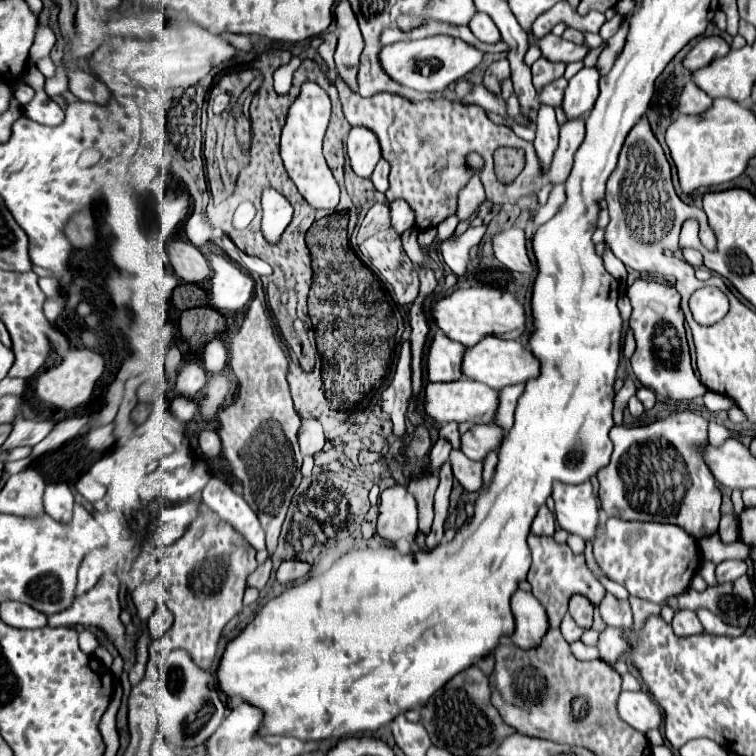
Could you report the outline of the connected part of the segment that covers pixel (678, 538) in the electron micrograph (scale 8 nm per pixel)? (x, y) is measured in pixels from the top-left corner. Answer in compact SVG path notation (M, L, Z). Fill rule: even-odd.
M608 518L604 532L596 536L594 558L610 580L622 584L632 596L654 604L662 604L672 594L684 594L700 566L696 538L688 536L682 528L658 522L626 522L620 518Z

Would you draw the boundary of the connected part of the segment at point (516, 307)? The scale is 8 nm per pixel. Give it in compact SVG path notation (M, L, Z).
M460 288L434 300L428 306L430 322L434 322L450 340L464 346L478 344L484 336L496 336L502 340L516 340L524 332L526 316L522 304L510 294L494 288Z

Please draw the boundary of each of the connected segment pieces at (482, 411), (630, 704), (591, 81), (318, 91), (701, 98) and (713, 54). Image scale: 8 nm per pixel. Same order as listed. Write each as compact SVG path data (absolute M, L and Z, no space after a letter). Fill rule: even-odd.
M456 380L456 382L428 382L424 386L424 412L436 424L444 422L470 422L470 424L490 424L494 420L498 408L498 392L488 388L486 384L472 380Z
M622 692L618 698L618 716L638 732L648 732L662 724L662 710L646 692Z
M582 68L570 82L568 92L564 92L562 110L566 120L574 120L592 110L598 98L598 70L596 68Z
M306 82L300 88L298 98L288 110L286 124L282 128L280 154L284 160L284 168L304 196L304 200L314 208L336 208L340 200L340 186L336 184L324 156L322 156L322 138L330 120L330 98L328 94L314 82Z
M688 82L682 88L682 94L678 98L678 108L676 110L680 114L700 114L710 106L712 106L712 98L706 92L702 92L694 82Z
M704 36L698 40L698 44L686 54L684 68L696 70L710 64L714 58L722 58L730 52L730 46L720 36Z

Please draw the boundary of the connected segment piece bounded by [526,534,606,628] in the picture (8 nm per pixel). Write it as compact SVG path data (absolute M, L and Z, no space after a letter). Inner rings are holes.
M534 534L528 536L528 548L532 552L532 566L530 566L530 574L526 576L526 580L530 582L532 592L538 598L538 602L546 608L548 626L550 628L558 628L560 626L560 620L564 618L564 614L568 610L570 596L582 594L592 604L598 604L602 600L606 590L594 578L592 570L586 566L584 554L574 554L568 548L568 544L558 544L548 536L534 536Z

